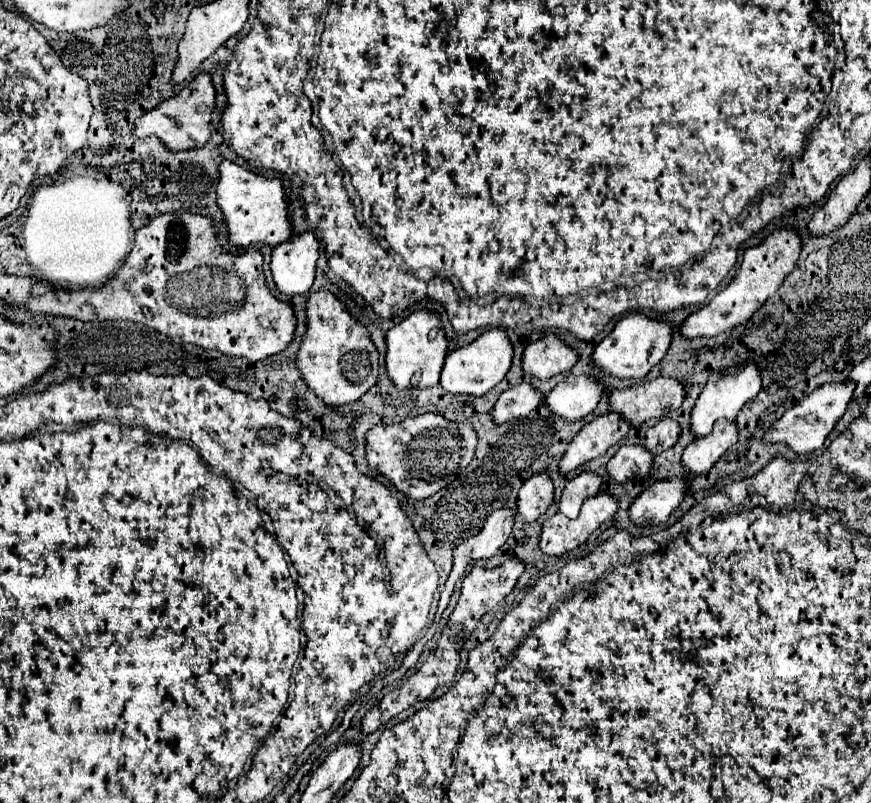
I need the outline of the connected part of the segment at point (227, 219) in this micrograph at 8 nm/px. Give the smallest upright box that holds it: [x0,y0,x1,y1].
[218,160,292,248]

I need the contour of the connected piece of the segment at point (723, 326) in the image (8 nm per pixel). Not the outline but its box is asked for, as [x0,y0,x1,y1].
[680,228,800,338]

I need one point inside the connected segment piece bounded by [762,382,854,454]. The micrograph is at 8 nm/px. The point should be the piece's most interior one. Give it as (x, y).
(804, 428)

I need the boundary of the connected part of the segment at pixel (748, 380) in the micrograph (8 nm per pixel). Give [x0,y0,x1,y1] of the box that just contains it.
[690,364,762,438]

